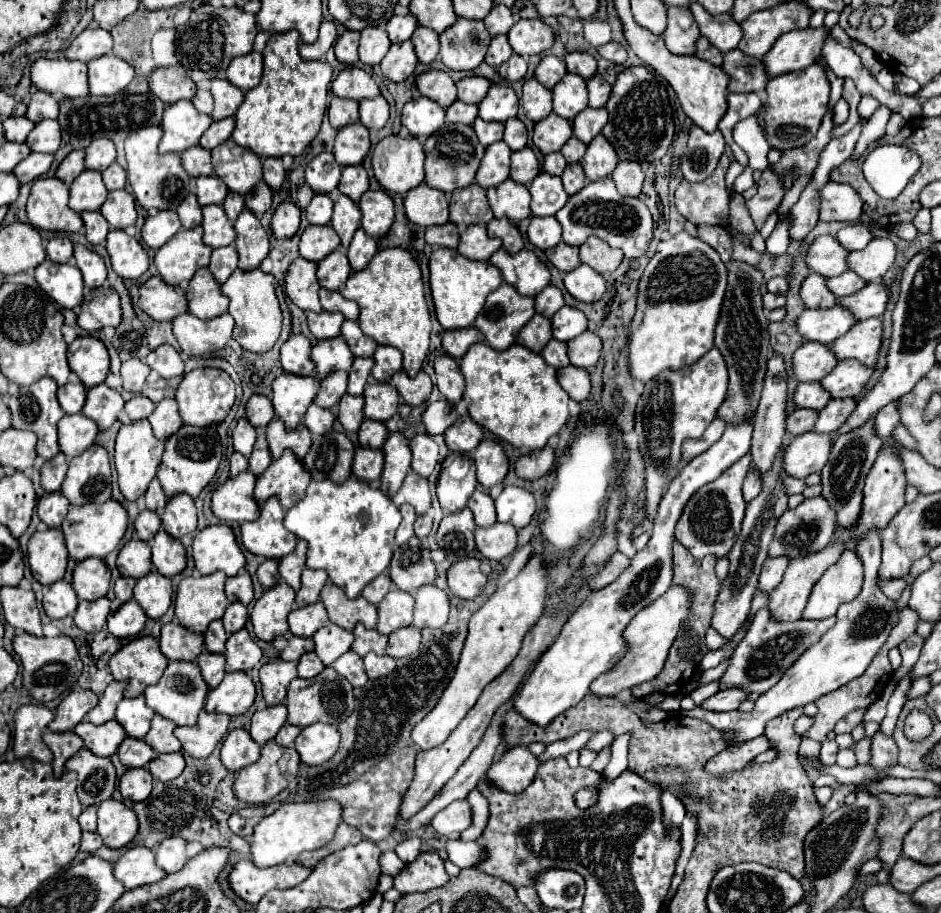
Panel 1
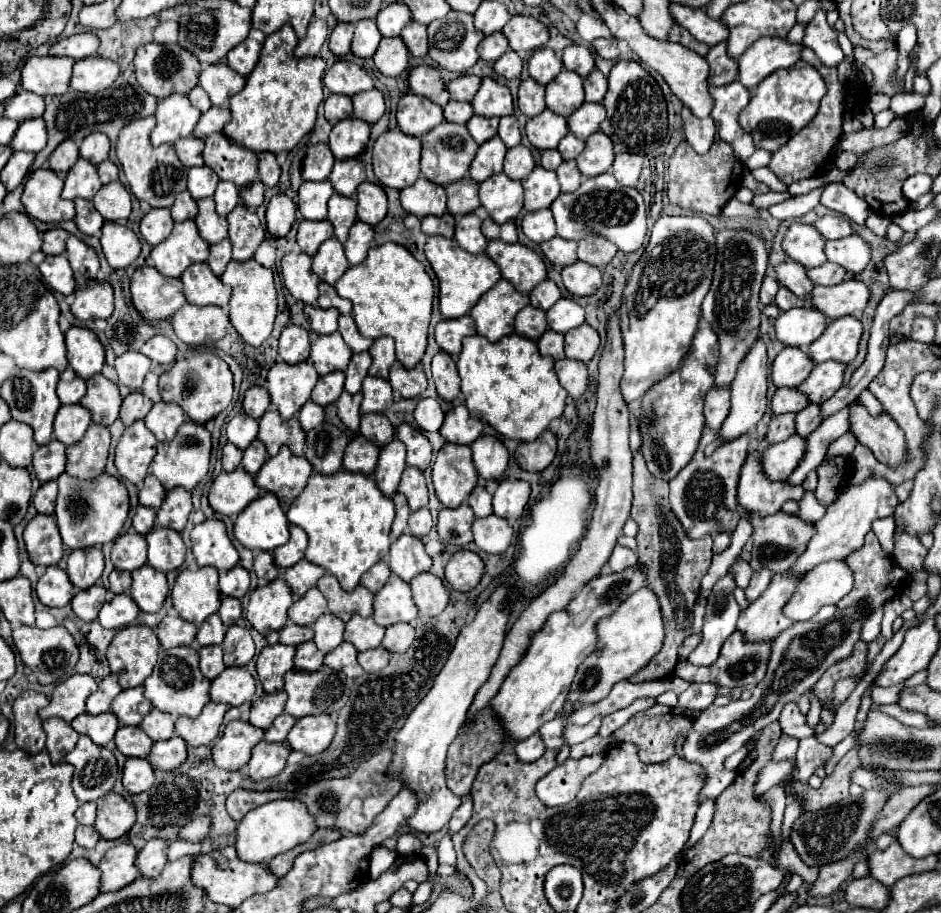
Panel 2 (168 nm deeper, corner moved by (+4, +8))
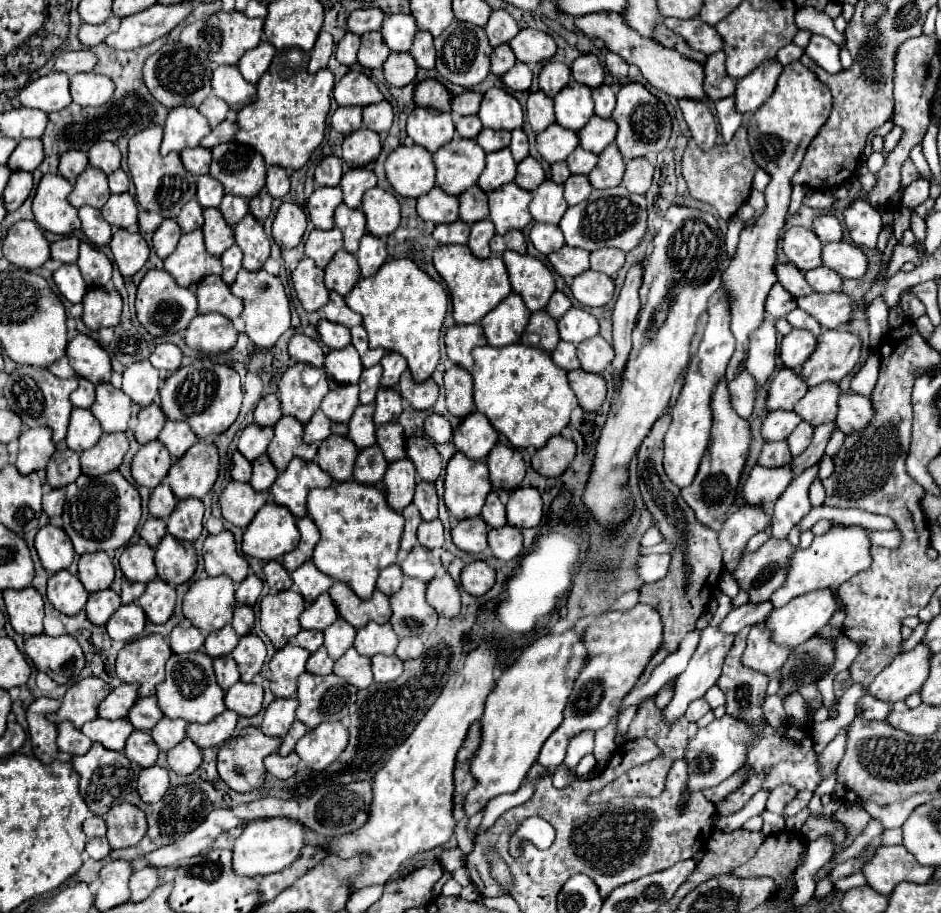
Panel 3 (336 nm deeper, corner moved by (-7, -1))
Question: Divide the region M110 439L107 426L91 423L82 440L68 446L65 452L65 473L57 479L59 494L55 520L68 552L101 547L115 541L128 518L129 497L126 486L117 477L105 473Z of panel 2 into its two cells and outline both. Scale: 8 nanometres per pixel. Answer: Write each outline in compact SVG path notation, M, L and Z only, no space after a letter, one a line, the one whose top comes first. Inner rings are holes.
M91 423L82 440L67 447L65 473L74 479L97 480L105 473L110 447L107 426Z
M63 473L57 479L57 484L59 494L55 506L55 520L68 552L101 547L116 540L129 514L128 492L122 481L109 473L90 481L74 479Z

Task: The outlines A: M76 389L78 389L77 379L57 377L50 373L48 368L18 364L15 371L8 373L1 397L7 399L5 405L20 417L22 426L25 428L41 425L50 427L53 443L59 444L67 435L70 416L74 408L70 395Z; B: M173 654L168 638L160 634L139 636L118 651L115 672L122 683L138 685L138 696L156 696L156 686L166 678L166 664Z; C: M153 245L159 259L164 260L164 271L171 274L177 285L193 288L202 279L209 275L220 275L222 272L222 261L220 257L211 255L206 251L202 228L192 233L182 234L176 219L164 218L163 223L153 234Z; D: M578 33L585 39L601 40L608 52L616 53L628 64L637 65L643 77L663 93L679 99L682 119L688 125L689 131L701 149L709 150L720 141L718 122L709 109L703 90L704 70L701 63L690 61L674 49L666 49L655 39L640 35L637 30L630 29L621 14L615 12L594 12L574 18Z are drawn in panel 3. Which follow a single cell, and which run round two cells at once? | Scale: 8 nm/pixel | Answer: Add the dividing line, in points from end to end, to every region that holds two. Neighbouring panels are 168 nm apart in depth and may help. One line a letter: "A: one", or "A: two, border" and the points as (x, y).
A: one
B: one
C: two, border (181, 233), (175, 248), (164, 260)
D: two, border (679, 99), (681, 97), (692, 97), (705, 100)

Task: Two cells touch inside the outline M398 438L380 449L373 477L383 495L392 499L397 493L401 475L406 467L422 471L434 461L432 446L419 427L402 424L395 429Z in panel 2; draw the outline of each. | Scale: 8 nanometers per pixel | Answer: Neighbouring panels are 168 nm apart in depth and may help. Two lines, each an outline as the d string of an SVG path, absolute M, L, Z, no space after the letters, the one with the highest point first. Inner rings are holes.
M402 424L395 430L398 440L401 440L407 448L405 460L407 467L418 468L422 471L431 467L434 461L433 448L423 430L408 424Z
M398 438L380 449L373 477L378 489L390 499L397 493L402 472L407 467L406 456L406 445Z

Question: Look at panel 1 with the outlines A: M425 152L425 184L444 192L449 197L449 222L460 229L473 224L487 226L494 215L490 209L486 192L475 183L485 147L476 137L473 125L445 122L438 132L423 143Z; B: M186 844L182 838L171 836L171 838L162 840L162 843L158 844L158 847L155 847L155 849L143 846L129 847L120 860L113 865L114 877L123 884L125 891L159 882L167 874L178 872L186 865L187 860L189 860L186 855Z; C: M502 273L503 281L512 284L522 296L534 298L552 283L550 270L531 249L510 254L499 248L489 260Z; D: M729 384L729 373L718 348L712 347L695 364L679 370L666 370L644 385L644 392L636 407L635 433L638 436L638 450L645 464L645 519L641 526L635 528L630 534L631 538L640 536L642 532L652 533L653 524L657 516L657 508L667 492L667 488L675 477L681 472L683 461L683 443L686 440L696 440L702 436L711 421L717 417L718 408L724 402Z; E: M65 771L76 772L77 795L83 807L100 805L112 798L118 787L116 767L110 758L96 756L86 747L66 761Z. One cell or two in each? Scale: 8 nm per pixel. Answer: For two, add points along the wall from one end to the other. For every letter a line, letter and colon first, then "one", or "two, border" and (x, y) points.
A: two, border (474, 183), (454, 190), (448, 196)
B: two, border (155, 849), (154, 861), (167, 873)
C: one
D: one
E: one

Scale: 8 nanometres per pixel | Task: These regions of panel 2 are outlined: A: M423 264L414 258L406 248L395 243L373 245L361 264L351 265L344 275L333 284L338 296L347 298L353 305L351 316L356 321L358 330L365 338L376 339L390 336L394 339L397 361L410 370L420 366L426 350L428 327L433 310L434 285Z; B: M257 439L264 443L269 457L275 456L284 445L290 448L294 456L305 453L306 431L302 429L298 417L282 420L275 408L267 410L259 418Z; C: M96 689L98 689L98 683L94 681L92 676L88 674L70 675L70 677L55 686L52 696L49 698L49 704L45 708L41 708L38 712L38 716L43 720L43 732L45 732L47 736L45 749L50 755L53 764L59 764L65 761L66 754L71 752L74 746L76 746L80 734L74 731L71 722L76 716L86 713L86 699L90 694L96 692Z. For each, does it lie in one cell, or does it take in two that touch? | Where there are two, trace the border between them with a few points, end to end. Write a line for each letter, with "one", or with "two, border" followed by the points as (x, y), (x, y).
A: one
B: one
C: two, border (43, 720), (47, 717), (56, 716), (70, 723)

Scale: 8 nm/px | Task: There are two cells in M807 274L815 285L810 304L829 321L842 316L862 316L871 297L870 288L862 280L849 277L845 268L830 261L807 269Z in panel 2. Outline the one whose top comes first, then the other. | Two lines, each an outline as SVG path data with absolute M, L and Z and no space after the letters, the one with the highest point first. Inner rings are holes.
M826 261L821 266L807 269L807 274L812 283L818 286L835 286L849 278L845 268L830 261Z
M849 277L835 286L815 285L810 304L834 321L842 316L861 317L870 297L871 290L862 280Z

